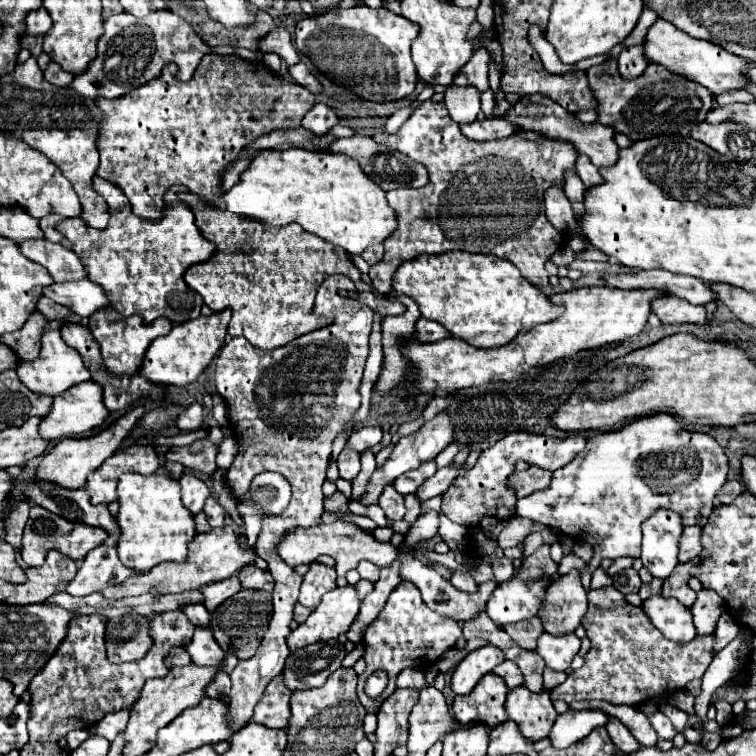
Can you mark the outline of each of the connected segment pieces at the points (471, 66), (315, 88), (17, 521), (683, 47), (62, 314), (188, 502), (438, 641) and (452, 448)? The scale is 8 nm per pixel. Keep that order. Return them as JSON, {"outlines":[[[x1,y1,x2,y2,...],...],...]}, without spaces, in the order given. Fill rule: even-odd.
{"outlines":[[[485,48,475,50,471,60,463,66,463,70,455,76,457,86,475,86,479,92,489,88,489,54]],[[299,62,299,64,291,66,291,68,289,68,289,74,291,74,293,82,297,82,297,84,305,86,311,94,321,94,321,90,323,90,321,82,311,74,311,70,309,70,303,62]],[[15,502,15,508,9,510,3,518,5,528,7,528,7,540,9,540,9,544,13,544,16,561,24,571,28,569,28,566,21,560,21,536,23,536,23,528,25,528,27,518,29,518,29,504,27,502]],[[661,18,647,32,645,54,651,62,657,62,657,64,665,66,667,70,681,74,681,76,709,88,713,92,713,96,719,96,725,92,735,92,735,90,745,90,747,86,753,84,753,82,749,82,749,76,747,76,747,70,749,70,749,66,753,66,753,62,745,62,745,58,729,54,725,48,721,48,713,42,695,40,689,34,685,34,683,30,675,28,671,22,665,22]],[[45,296,39,300,37,310,39,310,43,316,47,316,49,320,61,320,61,322,67,322,67,320,73,316,73,312,71,312,67,306,55,304,55,302,51,302,51,300,45,298]],[[187,472,187,474,181,476,179,484,181,484,181,494,183,494,183,504,185,504,185,508,187,508,191,514,203,512,205,500,211,496,211,492,209,492,209,488,205,486,205,482,199,480,197,476,193,476,191,472]],[[401,582,391,592,379,618,365,632,363,658,367,662,367,668,359,676,359,684,357,684,357,696,359,696,359,702,363,704,363,708,367,712,377,714,383,700,389,698,397,690,395,678,401,670,405,670,405,668,419,668,419,670,431,668,443,656,443,652,447,652,449,648,453,648,457,644,459,638,461,638,461,628,457,622,453,622,451,618,443,618,437,612,429,610,429,606,425,606,425,602,421,600,421,592,417,590,417,586,413,586,411,582],[377,670,385,670,389,674,389,686,385,688,385,692,379,698,371,700,363,692,363,686,365,686,365,680]],[[453,442,453,444,449,444,437,458,435,458,435,464,437,464,437,468,445,468,445,466,449,466,451,464,451,460,453,460,453,456,457,454,457,444]]]}

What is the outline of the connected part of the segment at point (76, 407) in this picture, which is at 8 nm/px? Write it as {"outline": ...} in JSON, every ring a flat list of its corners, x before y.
{"outline":[[83,382,67,390,65,394,59,394,53,398,53,408,51,412,41,420,41,436,49,442,57,442,61,438,77,438,83,436,89,430,95,430,105,424,109,418,109,410,103,404,103,390,97,382]]}

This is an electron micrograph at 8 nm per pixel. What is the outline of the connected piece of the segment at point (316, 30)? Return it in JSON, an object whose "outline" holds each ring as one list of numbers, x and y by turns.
{"outline":[[365,4,343,8,341,14,327,12,299,20,295,46,317,62,319,72,335,84,351,90,363,100,393,102,409,98,417,88,417,72,411,62,411,42,417,38,417,24,387,8,371,10]]}

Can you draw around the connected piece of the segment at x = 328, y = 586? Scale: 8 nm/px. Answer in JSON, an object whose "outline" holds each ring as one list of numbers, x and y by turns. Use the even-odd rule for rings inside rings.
{"outline":[[311,564,309,572,303,578,301,584,301,594,299,594,299,604,307,606,309,610,315,610,323,598,325,592,334,590,337,573,334,568,323,566,323,564]]}

